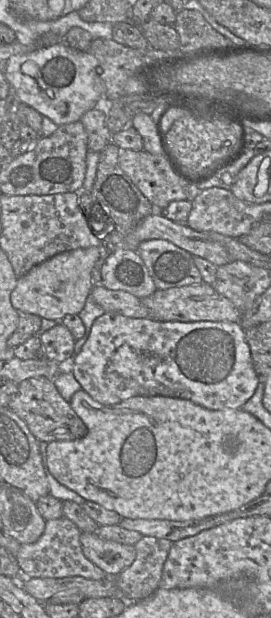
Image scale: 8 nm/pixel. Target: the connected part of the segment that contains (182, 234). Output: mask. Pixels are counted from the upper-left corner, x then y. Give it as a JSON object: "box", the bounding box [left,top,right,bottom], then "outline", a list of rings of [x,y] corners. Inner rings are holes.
{"box":[121,211,232,266],"outline":[[[158,211],[146,216],[131,232],[125,235],[121,246],[136,250],[142,241],[151,239],[168,240],[216,266],[232,261],[226,248],[212,239],[208,231],[196,231],[186,223],[166,218]]]}

